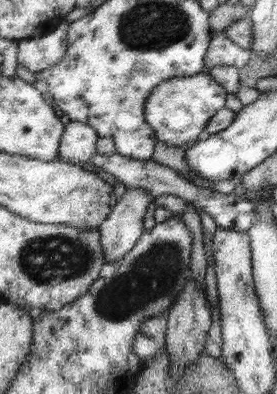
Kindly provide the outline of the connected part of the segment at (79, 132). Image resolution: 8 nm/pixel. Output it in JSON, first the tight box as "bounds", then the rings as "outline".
{"bounds":[59,121,97,166],"outline":[[[70,121],[63,133],[59,159],[78,166],[85,161],[90,162],[97,154],[97,138],[97,132],[90,125]]]}

